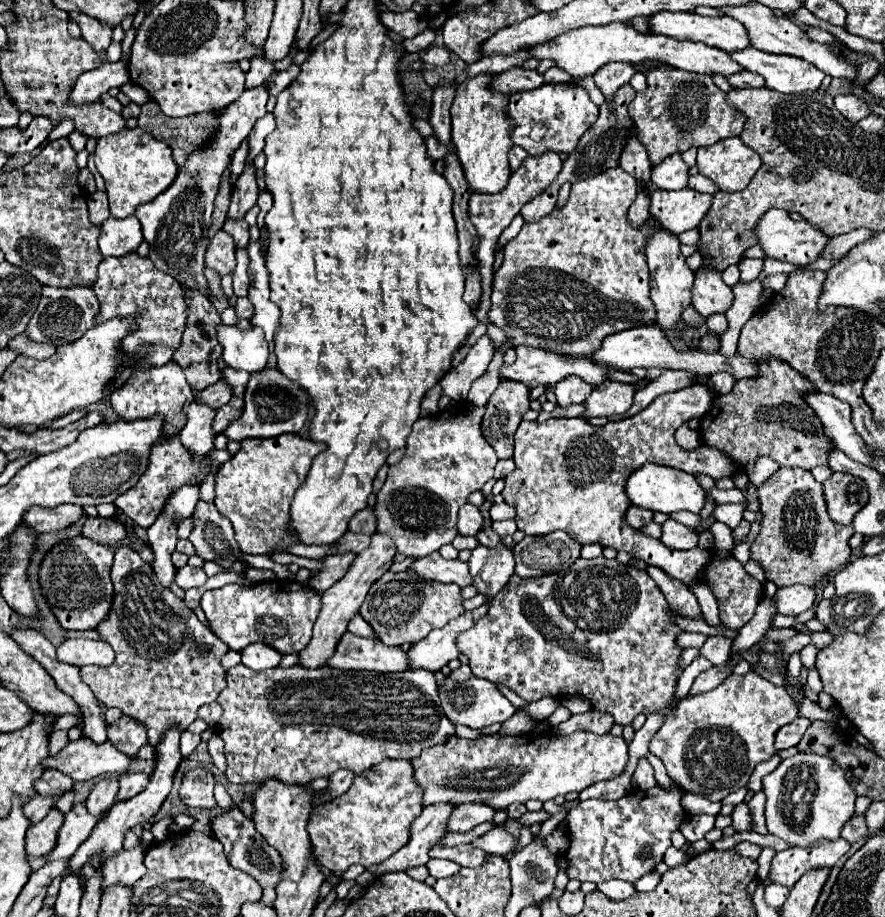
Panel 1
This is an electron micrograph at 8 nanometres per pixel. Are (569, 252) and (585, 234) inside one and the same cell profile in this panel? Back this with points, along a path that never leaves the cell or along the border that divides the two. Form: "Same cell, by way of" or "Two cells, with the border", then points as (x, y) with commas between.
Same cell, by way of (574, 242)

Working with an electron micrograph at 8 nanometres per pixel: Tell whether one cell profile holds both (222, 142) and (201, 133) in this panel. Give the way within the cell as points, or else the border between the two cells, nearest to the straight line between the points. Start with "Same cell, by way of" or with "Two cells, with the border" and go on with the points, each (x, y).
Two cells, with the border (179, 169), (184, 168), (186, 160), (193, 153), (205, 148), (209, 141), (212, 141), (212, 138), (216, 136), (223, 109)

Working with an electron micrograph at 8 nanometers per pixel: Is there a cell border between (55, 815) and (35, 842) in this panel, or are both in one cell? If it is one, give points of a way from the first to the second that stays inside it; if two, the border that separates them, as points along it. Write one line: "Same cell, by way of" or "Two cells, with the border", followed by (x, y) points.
Same cell, by way of (43, 828)

